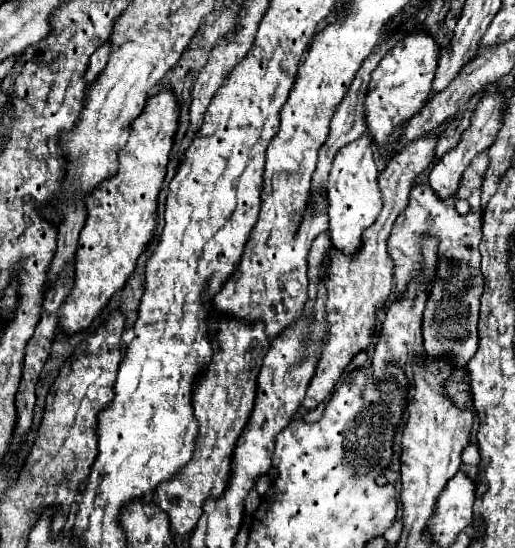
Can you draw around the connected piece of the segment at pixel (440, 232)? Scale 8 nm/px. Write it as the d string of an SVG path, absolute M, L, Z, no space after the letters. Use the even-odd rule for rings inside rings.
M482 151L474 157L472 165L468 165L466 173L462 173L462 181L454 197L438 199L438 195L430 189L428 183L416 185L410 191L410 203L396 219L392 233L388 237L390 257L394 261L394 297L402 297L406 293L406 285L410 281L422 279L422 237L438 239L438 259L446 257L446 261L460 261L458 281L434 281L428 289L426 309L422 317L422 337L424 349L430 357L446 357L452 361L452 375L446 381L446 395L458 409L468 409L474 415L478 413L472 407L472 387L466 375L466 365L470 357L478 351L478 311L480 311L480 295L484 289L484 277L480 271L480 227L482 227L482 181L486 175L486 165L490 165L490 157ZM464 199L470 203L470 211L460 215L454 209L454 201Z

